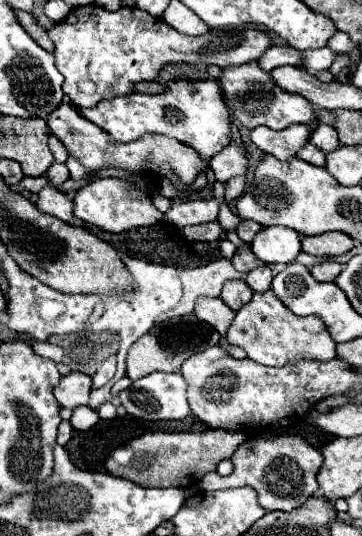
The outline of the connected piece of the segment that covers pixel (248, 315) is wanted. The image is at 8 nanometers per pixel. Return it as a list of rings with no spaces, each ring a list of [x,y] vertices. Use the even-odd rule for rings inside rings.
[[[270,289],[266,293],[254,293],[250,303],[246,303],[234,317],[226,341],[230,345],[242,347],[248,357],[260,365],[282,367],[286,363],[308,361],[330,361],[336,359],[336,341],[332,341],[324,321],[318,315],[296,317]]]

